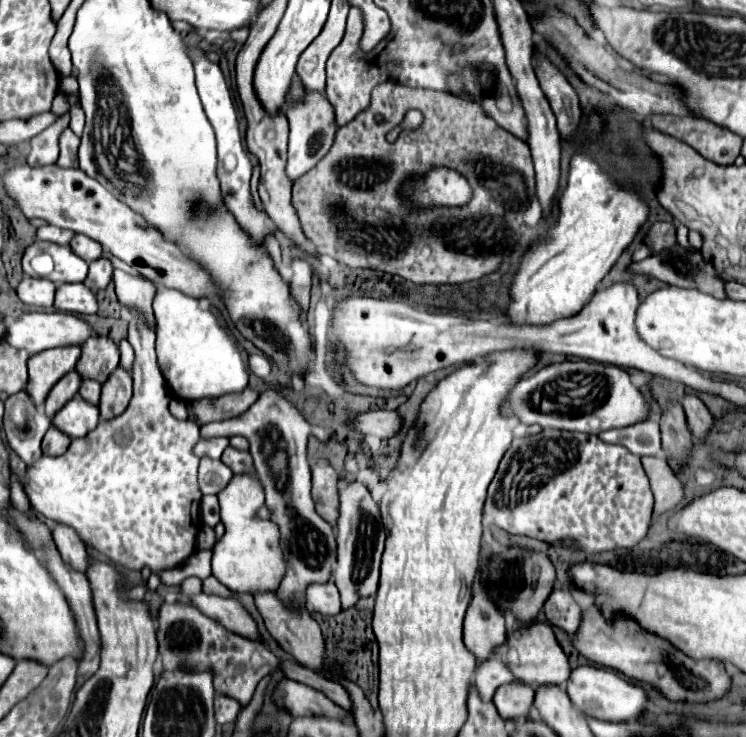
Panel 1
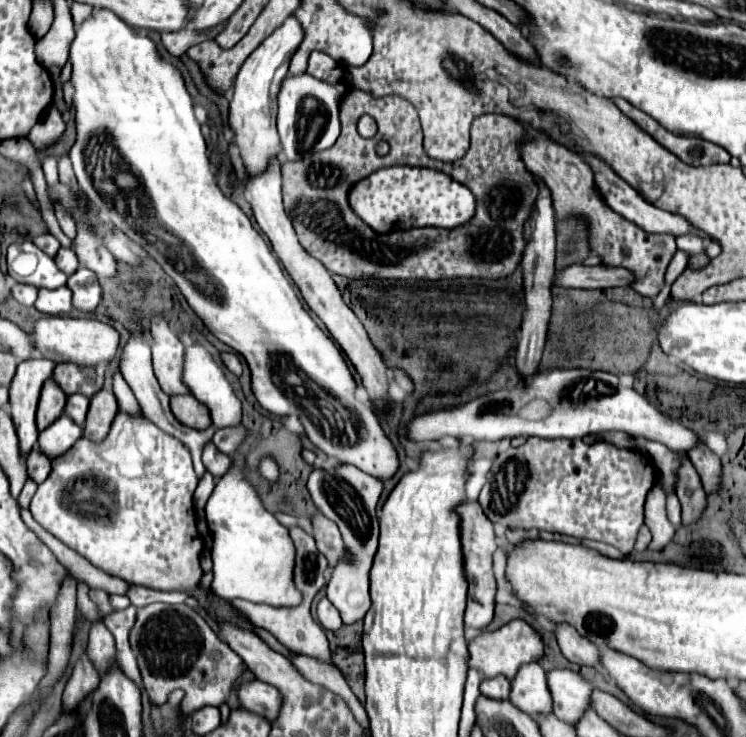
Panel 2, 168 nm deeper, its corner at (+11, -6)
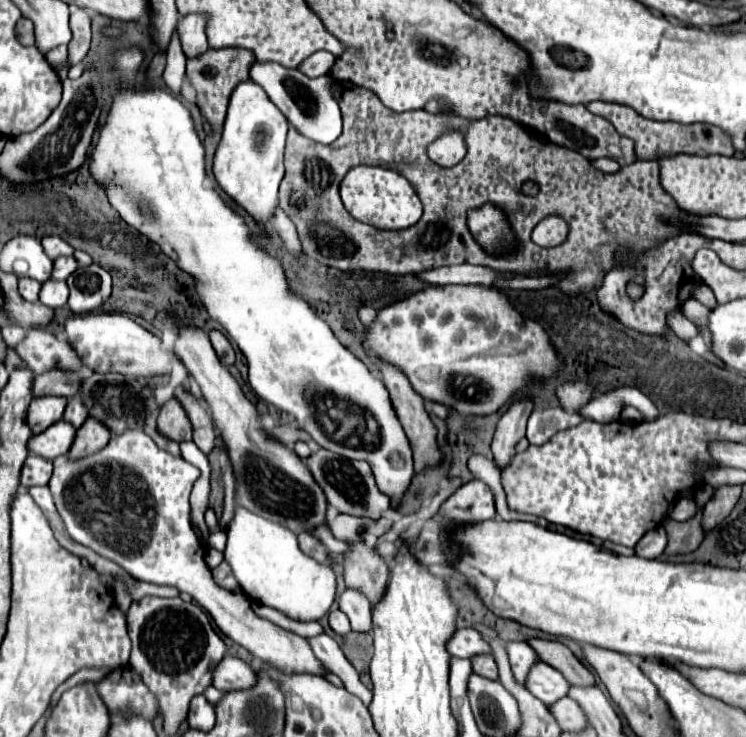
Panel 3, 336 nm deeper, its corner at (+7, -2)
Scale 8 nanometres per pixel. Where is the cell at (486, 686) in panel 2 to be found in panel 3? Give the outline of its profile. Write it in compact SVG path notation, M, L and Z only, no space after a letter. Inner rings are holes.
M479 654L477 658L471 660L471 666L473 666L473 672L475 674L485 676L485 678L491 678L491 680L497 680L497 664L495 664L493 656Z

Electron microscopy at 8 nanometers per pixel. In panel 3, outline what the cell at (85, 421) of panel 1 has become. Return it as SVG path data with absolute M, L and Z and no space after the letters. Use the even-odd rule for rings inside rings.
M59 420L53 426L49 426L45 432L41 432L29 440L29 452L37 454L41 458L53 460L53 458L69 452L73 438L75 438L75 428L69 422Z

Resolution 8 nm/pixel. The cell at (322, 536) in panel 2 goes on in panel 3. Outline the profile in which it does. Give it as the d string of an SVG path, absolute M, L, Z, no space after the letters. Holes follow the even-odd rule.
M347 542L347 544L353 550L347 554L347 560L343 564L345 584L351 590L363 590L373 608L381 600L381 594L385 594L389 568L375 550L371 554L371 548L365 542Z

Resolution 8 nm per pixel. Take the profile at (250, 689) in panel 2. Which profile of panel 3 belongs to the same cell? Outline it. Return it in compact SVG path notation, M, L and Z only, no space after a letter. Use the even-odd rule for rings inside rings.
M225 656L217 670L213 670L213 686L221 692L227 690L245 690L255 686L255 674L249 664L235 656Z

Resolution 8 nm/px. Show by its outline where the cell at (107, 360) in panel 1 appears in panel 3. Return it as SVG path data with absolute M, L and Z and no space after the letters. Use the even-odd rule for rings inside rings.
M49 370L45 374L35 376L33 380L33 396L73 396L81 386L81 376L65 370Z

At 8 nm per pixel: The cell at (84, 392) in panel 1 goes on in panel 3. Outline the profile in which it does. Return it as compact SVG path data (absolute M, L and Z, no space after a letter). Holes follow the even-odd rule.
M71 400L67 404L67 410L63 414L63 420L65 422L71 422L73 428L79 428L87 420L87 410L85 410L83 402L81 400Z

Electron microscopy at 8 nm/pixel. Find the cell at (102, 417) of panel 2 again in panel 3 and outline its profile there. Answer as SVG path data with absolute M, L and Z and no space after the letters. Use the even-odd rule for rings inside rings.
M87 418L87 422L75 434L75 442L69 450L69 458L83 458L95 454L97 450L101 450L101 446L107 446L107 442L109 442L109 430L101 422Z

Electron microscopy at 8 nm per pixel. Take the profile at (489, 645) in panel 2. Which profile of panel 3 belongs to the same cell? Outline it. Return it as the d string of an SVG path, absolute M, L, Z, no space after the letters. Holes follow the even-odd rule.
M459 628L457 634L447 642L449 654L457 658L473 658L477 654L491 654L489 644L473 628Z

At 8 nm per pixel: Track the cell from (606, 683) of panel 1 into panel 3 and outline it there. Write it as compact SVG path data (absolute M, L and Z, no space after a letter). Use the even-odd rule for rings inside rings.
M537 662L537 666L533 666L533 670L529 670L529 682L525 682L525 688L535 698L539 698L547 706L551 706L559 698L567 696L569 682L563 678L561 672L557 672L549 664Z

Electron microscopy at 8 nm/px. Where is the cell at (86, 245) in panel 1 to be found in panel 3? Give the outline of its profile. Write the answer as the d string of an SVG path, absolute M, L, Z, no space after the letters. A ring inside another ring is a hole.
M61 256L61 258L57 258L57 260L53 262L51 280L67 280L67 276L73 274L75 270L77 270L77 260L75 260L73 256L69 256L69 258Z

